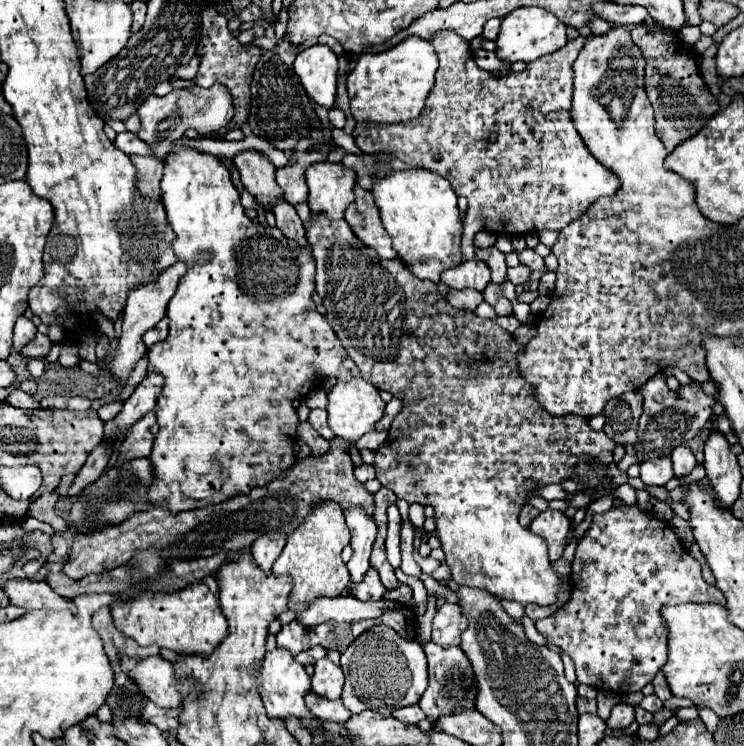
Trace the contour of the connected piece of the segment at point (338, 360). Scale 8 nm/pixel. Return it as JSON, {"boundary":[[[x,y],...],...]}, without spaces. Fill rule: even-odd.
{"boundary":[[[176,146],[164,160],[164,178],[162,178],[162,204],[168,214],[168,222],[172,224],[176,232],[176,240],[172,242],[172,248],[176,256],[184,262],[192,262],[198,252],[208,252],[212,260],[204,266],[192,264],[192,268],[186,272],[182,282],[178,284],[176,296],[168,304],[168,318],[170,318],[170,334],[164,342],[158,342],[148,348],[148,374],[156,372],[164,378],[164,388],[156,400],[156,422],[160,426],[160,432],[156,434],[150,464],[156,472],[156,484],[148,490],[148,498],[152,500],[152,506],[164,506],[170,512],[184,512],[192,508],[206,508],[208,504],[220,504],[232,496],[248,494],[256,486],[264,486],[272,482],[276,476],[280,476],[282,470],[296,464],[296,454],[292,452],[296,442],[296,408],[292,406],[294,400],[302,400],[302,394],[308,394],[316,388],[320,379],[330,377],[340,380],[352,380],[354,376],[360,376],[356,364],[348,358],[346,350],[342,348],[338,336],[334,334],[332,326],[326,322],[322,314],[316,312],[316,304],[312,300],[314,294],[314,258],[310,248],[300,248],[294,240],[288,240],[278,228],[264,228],[254,224],[240,204],[240,194],[234,188],[230,180],[230,172],[222,162],[206,152],[200,152],[196,148]]]}

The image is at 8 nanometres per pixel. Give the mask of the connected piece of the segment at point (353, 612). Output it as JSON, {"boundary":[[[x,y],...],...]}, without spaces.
{"boundary":[[[342,594],[336,598],[318,598],[308,608],[296,616],[296,620],[304,626],[316,626],[320,622],[356,622],[366,618],[382,616],[388,610],[388,600],[362,602],[350,594]]]}

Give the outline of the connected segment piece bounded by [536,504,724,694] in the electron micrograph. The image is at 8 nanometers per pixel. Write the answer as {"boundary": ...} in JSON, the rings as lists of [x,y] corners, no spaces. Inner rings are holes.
{"boundary":[[[620,504],[620,506],[614,506],[610,508],[608,512],[604,514],[594,514],[592,518],[592,524],[590,528],[586,530],[584,538],[578,542],[578,548],[576,548],[576,556],[574,556],[574,562],[572,562],[572,598],[568,600],[566,606],[562,606],[558,612],[554,612],[552,616],[544,618],[544,620],[538,620],[536,622],[536,628],[538,632],[554,646],[562,648],[574,662],[574,668],[576,668],[576,678],[580,684],[588,684],[596,690],[610,690],[614,694],[628,694],[628,692],[638,692],[642,690],[646,684],[650,684],[656,676],[656,672],[664,666],[666,662],[666,624],[664,624],[664,618],[660,616],[660,608],[664,604],[684,604],[684,602],[714,602],[714,604],[724,604],[724,594],[716,588],[716,586],[708,586],[700,574],[700,564],[698,560],[694,560],[686,550],[684,546],[678,542],[674,530],[668,526],[668,522],[664,520],[658,520],[646,512],[642,512],[638,506],[626,506],[626,504]]]}

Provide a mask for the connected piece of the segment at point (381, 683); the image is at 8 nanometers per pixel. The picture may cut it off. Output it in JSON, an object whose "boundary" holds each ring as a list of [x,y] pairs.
{"boundary":[[[378,626],[378,632],[366,630],[360,634],[342,654],[340,664],[342,672],[346,674],[342,702],[352,714],[418,704],[428,686],[428,670],[422,644],[416,640],[404,640],[388,626]]]}

